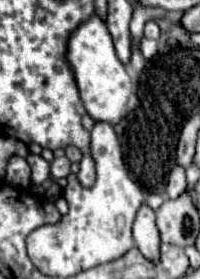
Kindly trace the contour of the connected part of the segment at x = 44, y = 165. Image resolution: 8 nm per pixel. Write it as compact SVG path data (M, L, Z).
M28 154L28 156L26 156L26 162L28 162L30 168L32 168L34 184L42 184L44 180L48 180L48 176L50 176L50 164L48 164L42 156Z

